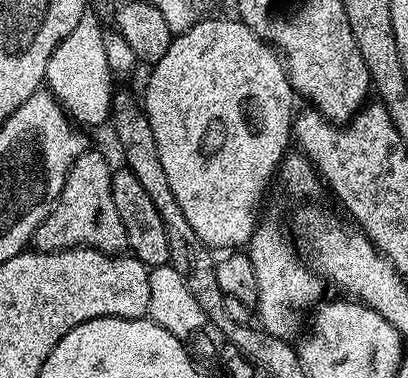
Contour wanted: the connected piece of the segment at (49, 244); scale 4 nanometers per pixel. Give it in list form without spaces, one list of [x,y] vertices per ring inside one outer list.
[[[85,150],[74,162],[74,166],[68,171],[68,177],[64,183],[64,189],[56,205],[52,207],[52,213],[42,221],[38,230],[32,235],[31,243],[38,252],[60,252],[63,248],[97,248],[99,252],[111,252],[120,254],[127,249],[128,239],[126,230],[122,226],[122,218],[118,218],[118,210],[114,206],[114,194],[112,193],[113,165],[108,165],[108,160],[100,152]]]

